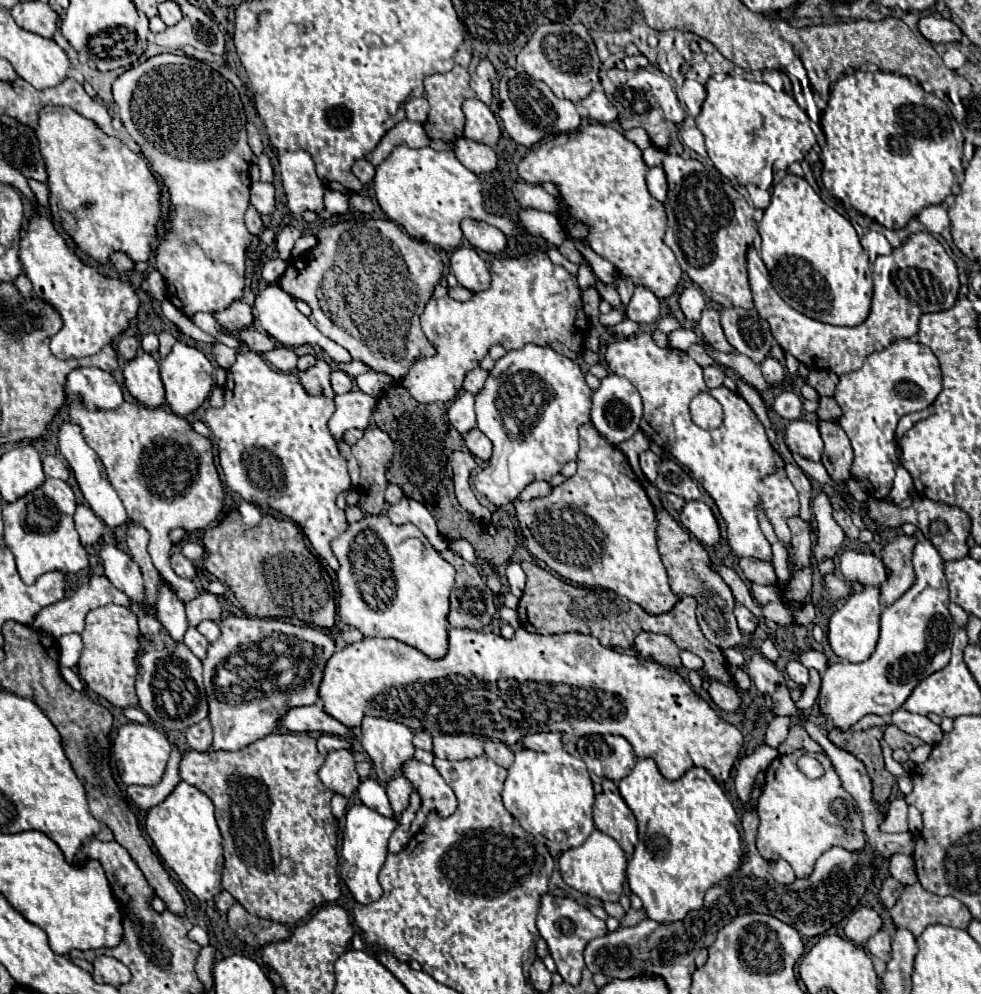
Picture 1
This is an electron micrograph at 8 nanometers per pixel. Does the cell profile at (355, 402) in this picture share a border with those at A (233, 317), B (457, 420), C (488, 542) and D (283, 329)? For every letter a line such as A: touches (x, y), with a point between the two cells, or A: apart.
A: apart
B: apart
C: touches (374, 411)
D: apart

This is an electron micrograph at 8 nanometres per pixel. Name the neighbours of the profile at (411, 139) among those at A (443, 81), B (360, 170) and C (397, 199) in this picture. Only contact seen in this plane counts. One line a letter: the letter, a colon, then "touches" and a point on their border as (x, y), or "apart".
A: touches (426, 131)
B: touches (370, 161)
C: touches (400, 145)

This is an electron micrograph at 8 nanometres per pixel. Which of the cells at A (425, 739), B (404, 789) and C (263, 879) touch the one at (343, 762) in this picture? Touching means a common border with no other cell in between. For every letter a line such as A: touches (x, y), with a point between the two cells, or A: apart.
A: apart
B: apart
C: touches (321, 779)

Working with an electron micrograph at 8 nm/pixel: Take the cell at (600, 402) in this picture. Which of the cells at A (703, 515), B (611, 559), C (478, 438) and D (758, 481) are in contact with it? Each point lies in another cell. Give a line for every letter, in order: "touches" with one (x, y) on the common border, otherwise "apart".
A: apart
B: touches (602, 435)
C: apart
D: touches (637, 391)

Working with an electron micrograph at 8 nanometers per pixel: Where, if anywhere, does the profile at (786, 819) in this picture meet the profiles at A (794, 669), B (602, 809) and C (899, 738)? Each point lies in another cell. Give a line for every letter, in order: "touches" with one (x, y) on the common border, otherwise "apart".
A: apart
B: apart
C: apart

